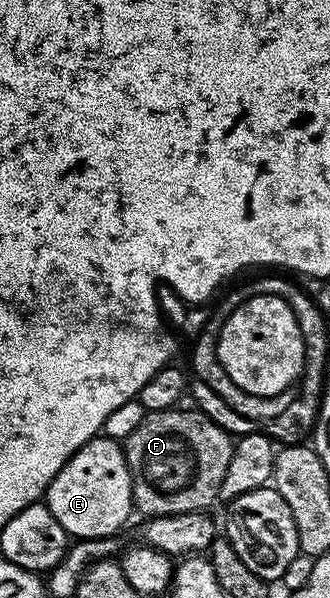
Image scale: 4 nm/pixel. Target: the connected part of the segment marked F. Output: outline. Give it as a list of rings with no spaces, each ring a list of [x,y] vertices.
[[[179,406],[159,412],[147,412],[144,422],[140,422],[140,426],[136,426],[136,430],[132,430],[132,434],[124,442],[132,478],[134,508],[142,511],[143,517],[206,512],[209,504],[218,500],[220,482],[224,482],[224,474],[228,471],[228,462],[234,449],[232,436],[203,411],[193,411],[189,412],[186,406]]]

